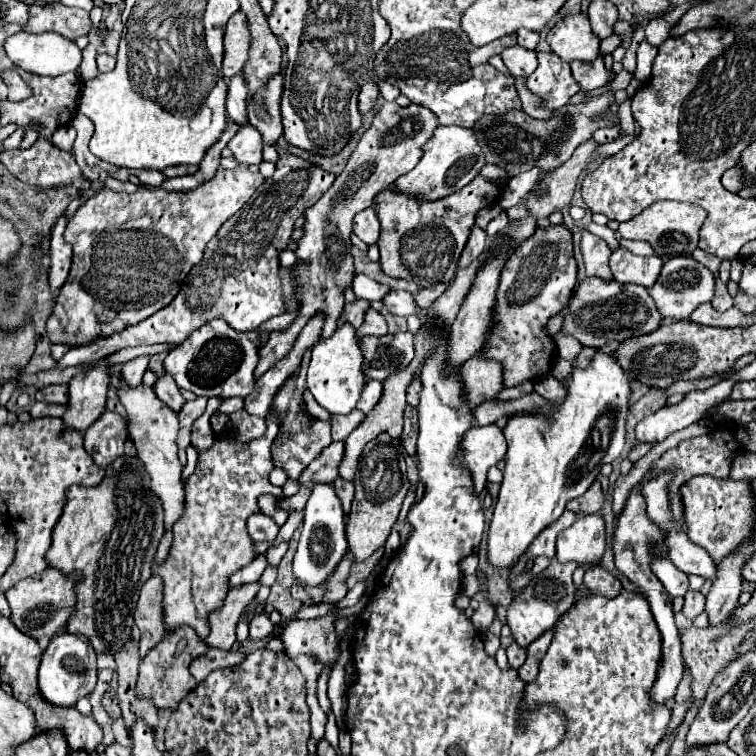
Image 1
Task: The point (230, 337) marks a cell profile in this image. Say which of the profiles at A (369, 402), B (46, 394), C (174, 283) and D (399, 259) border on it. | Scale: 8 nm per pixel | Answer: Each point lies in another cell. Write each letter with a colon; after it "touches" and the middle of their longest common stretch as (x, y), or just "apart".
A: apart
B: apart
C: apart
D: apart

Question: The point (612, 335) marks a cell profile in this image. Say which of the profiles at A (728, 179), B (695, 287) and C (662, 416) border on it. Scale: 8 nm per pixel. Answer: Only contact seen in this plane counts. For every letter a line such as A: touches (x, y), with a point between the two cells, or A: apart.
A: apart
B: touches (655, 304)
C: apart

